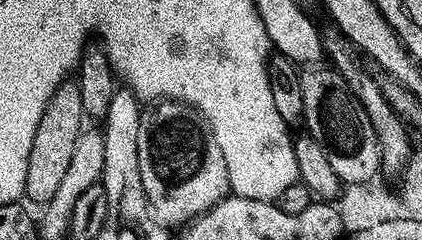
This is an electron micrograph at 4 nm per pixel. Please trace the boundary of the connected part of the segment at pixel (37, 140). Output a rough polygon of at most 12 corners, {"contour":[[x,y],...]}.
{"contour":[[68,79],[29,152],[24,195],[45,205],[64,179],[84,114]]}

